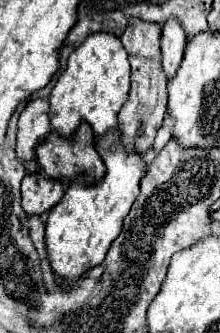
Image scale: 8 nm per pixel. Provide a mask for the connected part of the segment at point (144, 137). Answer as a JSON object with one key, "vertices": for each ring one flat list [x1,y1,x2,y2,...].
{"vertices":[[131,18,121,36,131,62,131,88,129,88,129,100,127,104,123,104,119,112,119,130,123,132,123,144,141,154,145,154,153,146,153,138,163,122,163,114,167,108,169,80,167,76,163,76,163,66,159,64,159,56,161,56,159,38,161,38,161,26,139,18]]}

